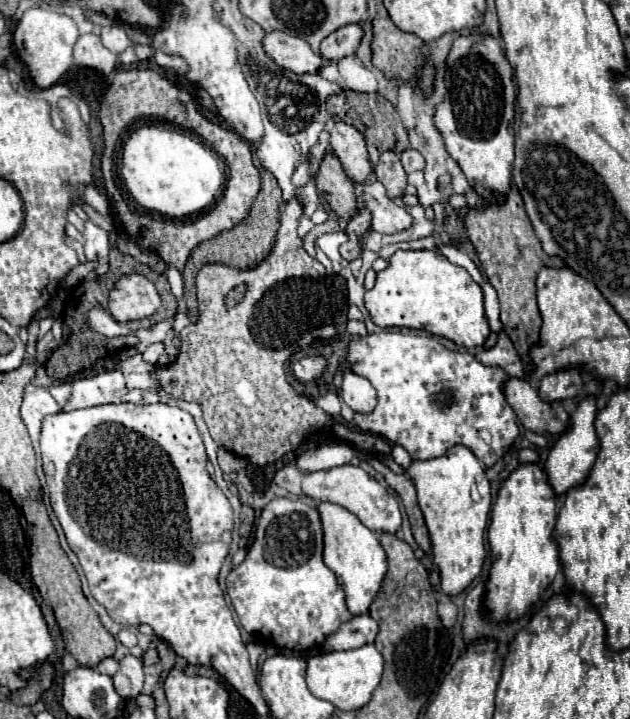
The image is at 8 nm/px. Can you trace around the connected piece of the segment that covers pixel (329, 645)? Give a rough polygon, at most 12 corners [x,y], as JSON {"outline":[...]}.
{"outline":[[369,614],[353,616],[325,638],[327,652],[373,644],[377,622]]}

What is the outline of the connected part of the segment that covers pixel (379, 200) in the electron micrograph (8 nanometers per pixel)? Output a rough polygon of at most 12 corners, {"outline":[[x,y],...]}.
{"outline":[[357,182],[373,214],[373,230],[395,234],[411,226],[405,206],[383,194],[381,182]]}

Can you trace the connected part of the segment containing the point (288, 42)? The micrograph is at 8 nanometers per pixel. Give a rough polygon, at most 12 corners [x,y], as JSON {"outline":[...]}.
{"outline":[[285,32],[263,40],[265,52],[285,70],[315,74],[323,58]]}

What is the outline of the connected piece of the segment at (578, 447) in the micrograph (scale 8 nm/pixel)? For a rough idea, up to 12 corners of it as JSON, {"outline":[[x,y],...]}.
{"outline":[[595,398],[571,414],[543,468],[557,496],[585,482],[599,452]]}

